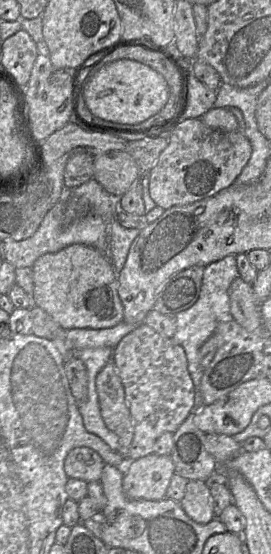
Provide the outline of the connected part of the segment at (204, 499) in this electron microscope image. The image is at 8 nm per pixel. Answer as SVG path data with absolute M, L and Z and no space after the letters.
M190 480L180 504L185 513L199 524L207 524L215 518L209 484L205 481Z

